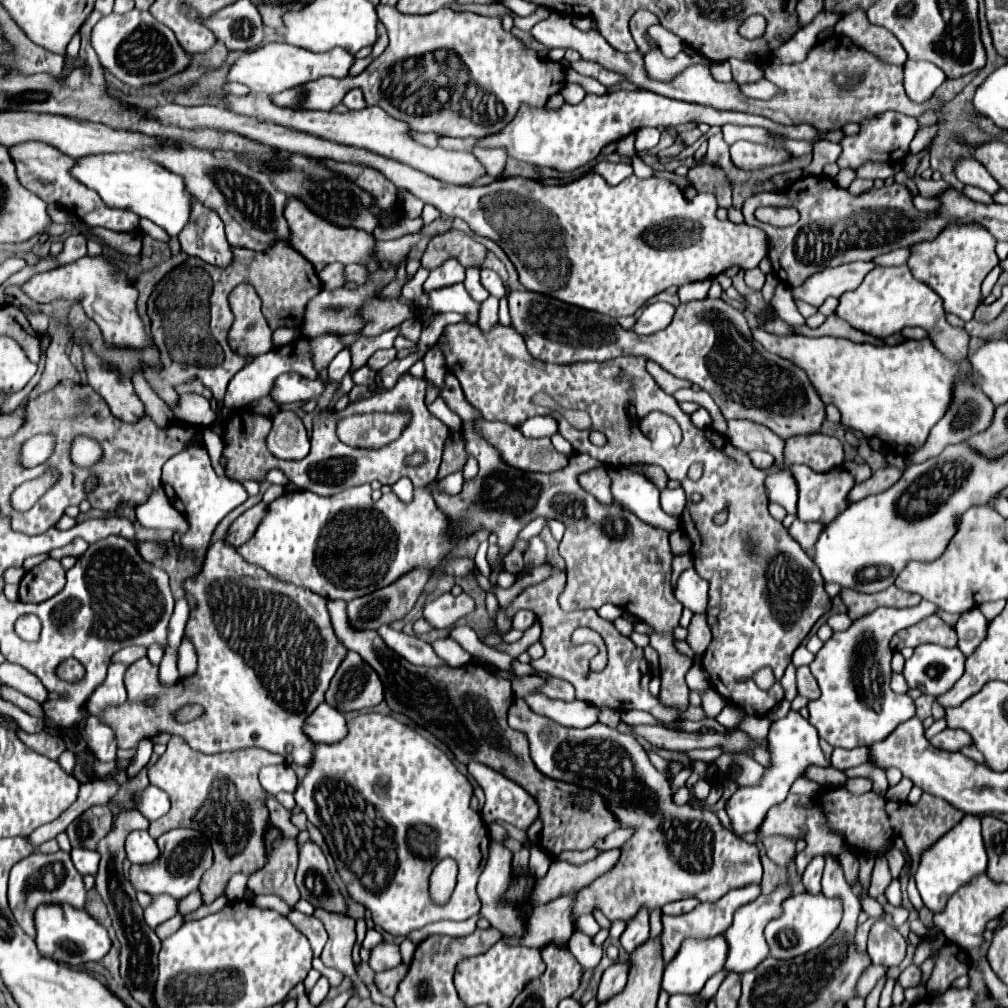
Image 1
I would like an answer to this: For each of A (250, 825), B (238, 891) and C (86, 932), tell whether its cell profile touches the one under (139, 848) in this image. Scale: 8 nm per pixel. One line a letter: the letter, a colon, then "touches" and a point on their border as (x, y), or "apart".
A: touches (151, 835)
B: apart
C: apart

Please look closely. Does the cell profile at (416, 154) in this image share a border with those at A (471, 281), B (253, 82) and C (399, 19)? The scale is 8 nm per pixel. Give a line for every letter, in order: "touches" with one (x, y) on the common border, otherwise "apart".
A: apart
B: touches (259, 95)
C: touches (296, 109)

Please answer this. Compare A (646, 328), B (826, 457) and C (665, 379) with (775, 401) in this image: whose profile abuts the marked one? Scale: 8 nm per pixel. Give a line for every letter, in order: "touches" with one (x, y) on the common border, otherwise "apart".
A: touches (654, 332)
B: touches (802, 435)
C: touches (670, 372)

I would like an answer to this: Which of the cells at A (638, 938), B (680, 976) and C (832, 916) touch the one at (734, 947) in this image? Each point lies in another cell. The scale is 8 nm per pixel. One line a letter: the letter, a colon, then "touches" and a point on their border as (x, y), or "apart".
A: apart
B: touches (727, 951)
C: touches (769, 921)

